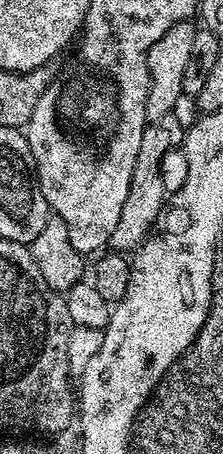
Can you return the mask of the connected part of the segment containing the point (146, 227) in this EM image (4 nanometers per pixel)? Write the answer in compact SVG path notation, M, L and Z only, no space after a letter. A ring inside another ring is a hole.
M177 112L164 115L160 119L149 122L141 137L141 148L137 152L136 167L133 168L131 186L128 199L121 208L120 219L117 220L116 231L113 231L109 248L114 251L134 251L150 236L152 230L159 224L164 210L168 205L168 189L166 181L162 178L162 160L169 149L174 149L183 144L187 126L182 125ZM131 249L131 250L130 250Z

